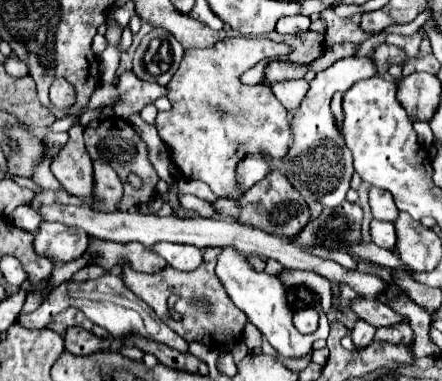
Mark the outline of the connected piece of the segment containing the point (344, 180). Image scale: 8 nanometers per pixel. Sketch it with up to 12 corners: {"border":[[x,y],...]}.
{"border":[[369,56],[319,72],[291,112],[287,180],[339,206],[353,154],[331,96],[375,76]]}

